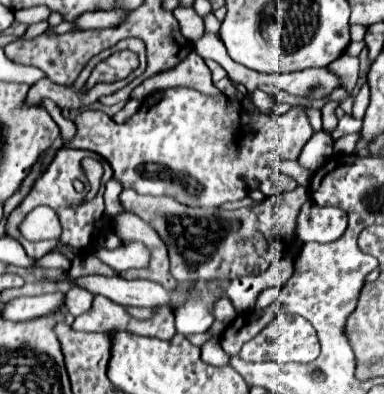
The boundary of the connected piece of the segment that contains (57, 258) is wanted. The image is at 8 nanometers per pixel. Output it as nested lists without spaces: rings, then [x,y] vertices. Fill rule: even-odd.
[[[48,253],[48,255],[44,255],[40,261],[34,263],[34,269],[36,269],[36,267],[40,267],[40,269],[50,269],[50,267],[54,267],[54,269],[66,271],[66,269],[72,267],[72,259],[60,255],[60,253]]]

